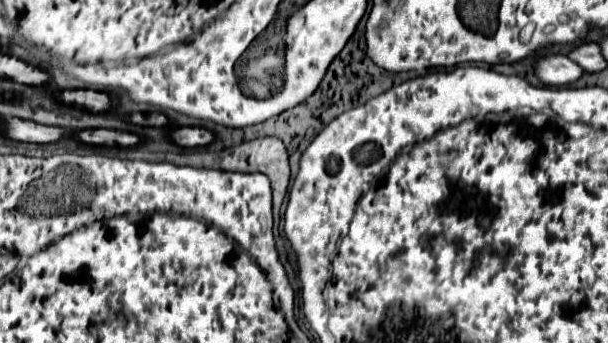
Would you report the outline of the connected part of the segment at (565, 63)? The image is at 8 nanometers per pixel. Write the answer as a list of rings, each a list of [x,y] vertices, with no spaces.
[[[549,55],[537,63],[537,77],[545,85],[571,85],[583,77],[583,67],[563,55]]]

